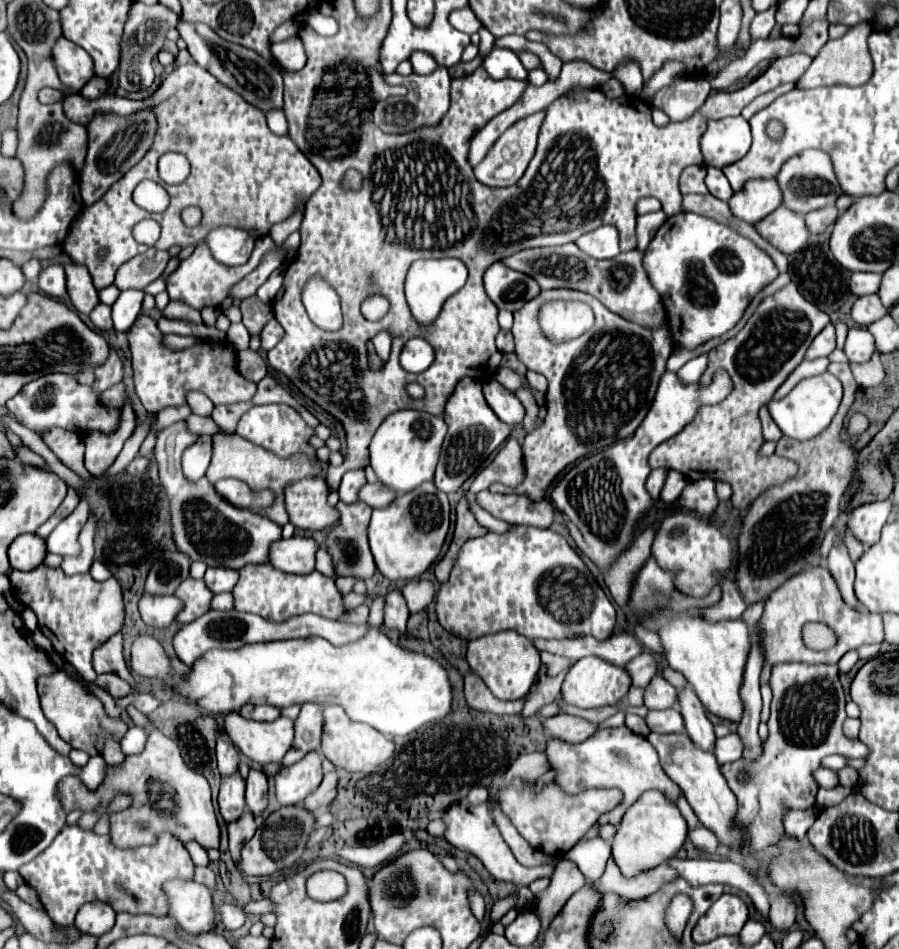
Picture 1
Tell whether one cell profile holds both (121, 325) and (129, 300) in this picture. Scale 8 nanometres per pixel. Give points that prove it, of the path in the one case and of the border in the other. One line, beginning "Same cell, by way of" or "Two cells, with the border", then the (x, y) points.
Same cell, by way of (119, 314)

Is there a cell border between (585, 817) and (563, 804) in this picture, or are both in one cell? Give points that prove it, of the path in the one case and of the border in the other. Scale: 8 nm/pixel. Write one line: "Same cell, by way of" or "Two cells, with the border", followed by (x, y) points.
Same cell, by way of (569, 818)

